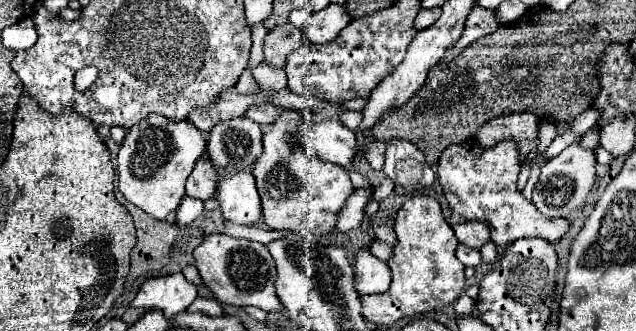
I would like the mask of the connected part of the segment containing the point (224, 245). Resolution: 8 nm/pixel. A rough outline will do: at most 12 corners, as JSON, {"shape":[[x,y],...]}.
{"shape":[[211,235],[195,267],[217,301],[283,311],[257,241]]}

